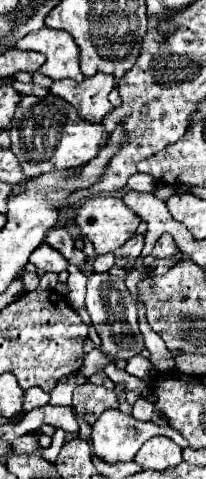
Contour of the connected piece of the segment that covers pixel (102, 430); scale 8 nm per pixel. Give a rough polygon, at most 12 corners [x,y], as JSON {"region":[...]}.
{"region":[[104,410],[92,424],[94,454],[128,462],[162,435],[189,446],[169,425]]}

